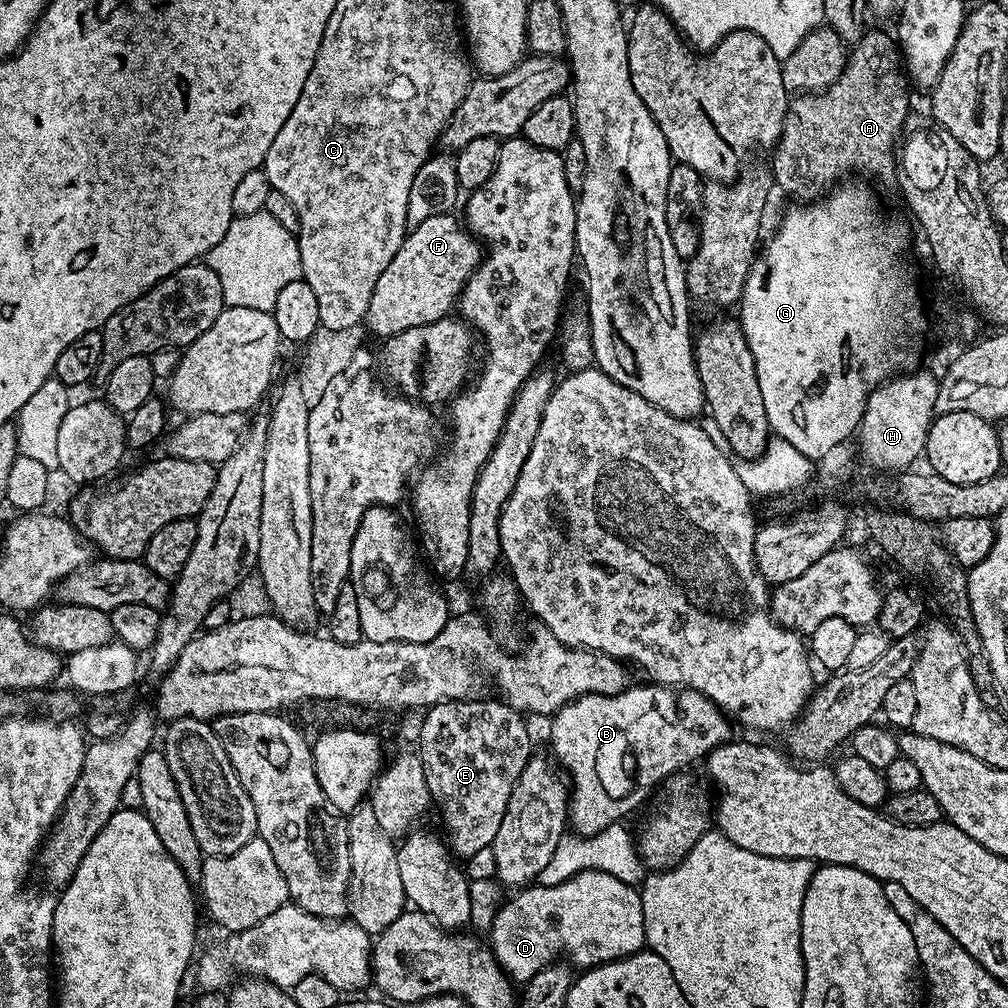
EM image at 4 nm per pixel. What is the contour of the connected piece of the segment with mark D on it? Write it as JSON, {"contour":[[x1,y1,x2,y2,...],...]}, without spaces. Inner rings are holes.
{"contour":[[582,871,560,884,534,884,520,891,512,900,497,909,490,925,490,947,501,968,518,984,525,984,542,969,551,967,561,955,566,956,578,969,589,970,614,960,621,960,641,951,645,938,645,914,639,891,604,871]]}

